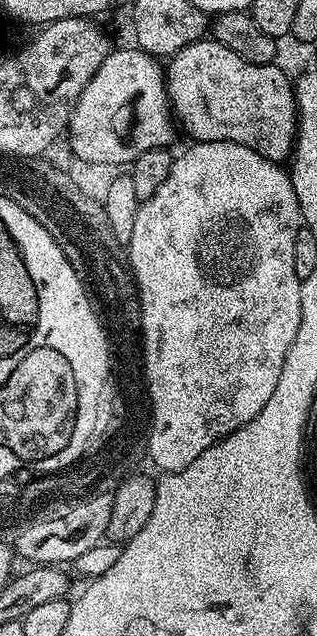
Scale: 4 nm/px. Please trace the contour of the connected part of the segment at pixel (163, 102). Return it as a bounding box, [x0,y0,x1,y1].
[67,46,175,165]

